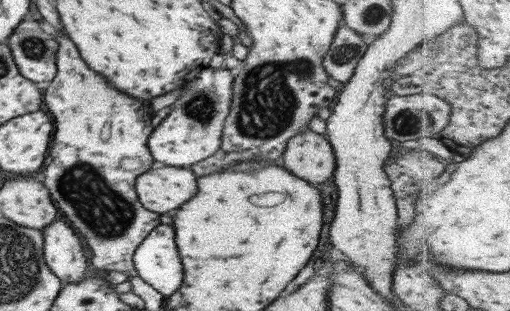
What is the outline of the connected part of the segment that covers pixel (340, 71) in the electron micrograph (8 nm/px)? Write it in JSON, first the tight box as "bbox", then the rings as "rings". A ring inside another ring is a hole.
{"bbox":[321,23,367,82],"rings":[[[341,23],[321,60],[325,74],[335,81],[346,82],[366,48],[367,44],[362,37]]]}

